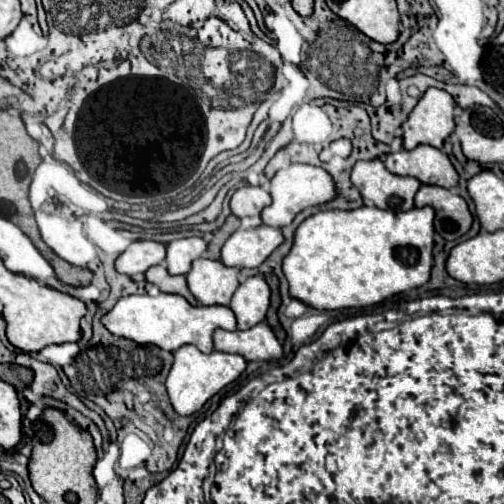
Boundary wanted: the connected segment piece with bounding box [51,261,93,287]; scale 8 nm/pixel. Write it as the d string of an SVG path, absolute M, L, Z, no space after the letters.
M67 261L63 263L51 263L51 267L57 271L57 277L63 281L63 283L69 283L69 285L89 285L91 283L91 271L87 269L79 269L79 267L73 267L69 265Z

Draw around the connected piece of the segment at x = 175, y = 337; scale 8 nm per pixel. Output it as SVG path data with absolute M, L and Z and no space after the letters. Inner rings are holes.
M159 293L157 297L151 295L127 295L121 297L115 307L101 317L101 323L117 337L131 339L139 345L157 345L165 351L175 351L181 345L195 345L203 353L213 351L213 331L217 327L235 331L235 315L229 307L223 305L189 305L189 301L181 295L173 293Z

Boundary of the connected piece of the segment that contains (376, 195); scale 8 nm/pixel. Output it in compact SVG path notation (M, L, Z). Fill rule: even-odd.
M369 159L369 161L357 161L351 173L351 183L359 189L361 197L371 201L375 207L385 209L385 211L409 211L413 209L413 199L421 183L413 177L399 177L387 171L381 159Z

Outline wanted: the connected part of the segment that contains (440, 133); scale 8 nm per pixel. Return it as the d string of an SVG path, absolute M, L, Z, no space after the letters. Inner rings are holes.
M427 89L419 99L409 119L403 123L403 147L407 151L417 145L431 145L441 149L445 139L453 133L453 97L443 89Z

